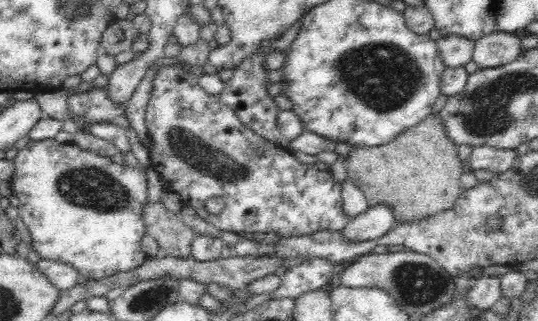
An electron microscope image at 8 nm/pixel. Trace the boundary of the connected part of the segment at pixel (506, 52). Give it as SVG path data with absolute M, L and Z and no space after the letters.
M497 31L474 41L472 60L479 69L497 67L515 61L522 51L521 34Z

